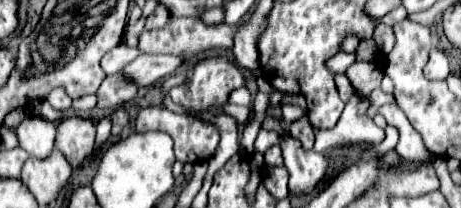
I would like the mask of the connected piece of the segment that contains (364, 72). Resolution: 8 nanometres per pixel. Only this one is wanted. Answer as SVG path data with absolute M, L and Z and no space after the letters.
M353 62L345 70L345 76L351 80L353 88L359 94L369 94L371 90L375 90L379 86L379 80L377 80L377 74L375 74L371 62Z

